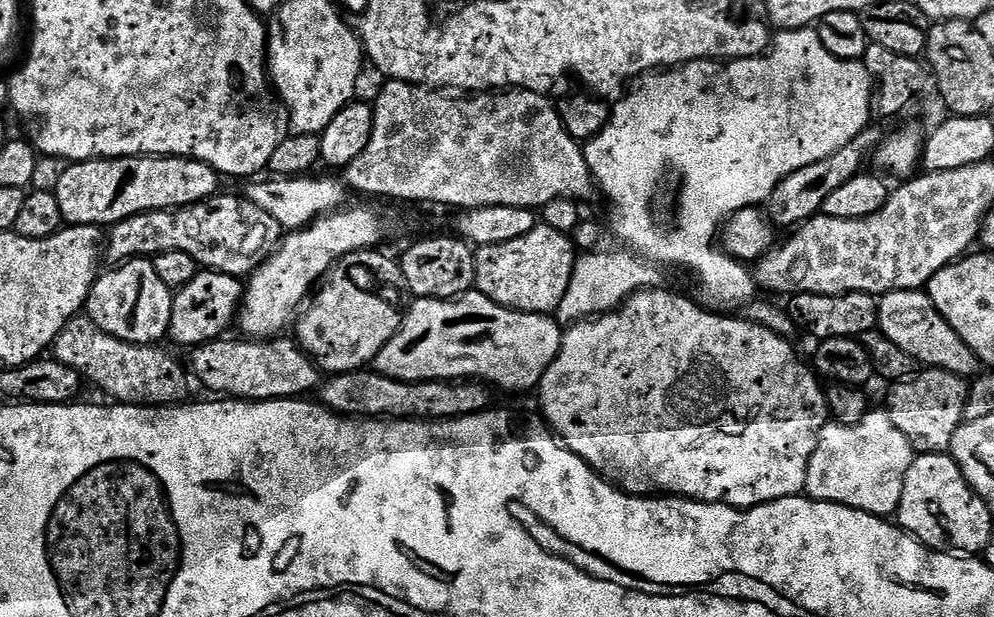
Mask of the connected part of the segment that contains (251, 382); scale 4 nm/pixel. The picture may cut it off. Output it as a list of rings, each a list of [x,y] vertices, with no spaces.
[[[221,338],[219,340],[211,340],[208,344],[199,345],[191,349],[190,356],[192,356],[192,368],[190,364],[190,372],[193,377],[196,376],[205,384],[206,387],[212,391],[212,394],[219,394],[224,398],[231,398],[233,400],[247,400],[249,402],[255,402],[258,400],[291,400],[293,398],[304,398],[309,394],[307,392],[315,393],[319,389],[322,383],[322,373],[319,368],[316,367],[315,362],[310,359],[306,353],[301,350],[299,344],[295,339],[288,338],[269,338],[266,340],[257,340],[255,338],[239,338],[240,340],[228,340],[229,338]]]

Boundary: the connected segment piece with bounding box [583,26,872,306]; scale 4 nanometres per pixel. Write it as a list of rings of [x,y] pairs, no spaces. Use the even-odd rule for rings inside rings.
[[[809,26],[777,31],[768,51],[763,56],[752,56],[749,60],[730,60],[721,64],[712,60],[698,60],[691,64],[673,67],[671,70],[660,70],[655,74],[645,75],[639,83],[632,87],[623,93],[625,96],[617,102],[616,108],[614,104],[606,127],[593,140],[589,140],[583,145],[584,157],[589,170],[592,171],[593,181],[598,185],[599,191],[600,188],[604,191],[603,195],[606,200],[616,200],[616,204],[622,205],[620,213],[624,215],[624,220],[632,220],[633,218],[641,220],[646,218],[648,204],[660,204],[662,206],[668,204],[668,194],[662,192],[663,181],[670,173],[679,174],[685,192],[679,196],[682,208],[678,210],[674,227],[682,230],[679,234],[661,234],[660,232],[647,232],[645,228],[640,228],[640,236],[644,236],[644,240],[648,240],[648,244],[652,244],[652,249],[658,254],[662,254],[664,260],[666,258],[688,260],[688,264],[700,266],[700,272],[704,272],[703,291],[708,291],[708,296],[714,303],[747,305],[758,292],[758,285],[753,273],[749,269],[747,272],[744,269],[747,267],[741,261],[733,260],[725,251],[721,256],[712,256],[712,252],[708,252],[708,247],[710,247],[708,232],[718,232],[724,221],[728,219],[729,210],[755,208],[763,205],[768,193],[774,190],[774,186],[778,186],[778,182],[782,182],[782,178],[794,174],[794,170],[802,170],[802,166],[810,166],[814,162],[822,162],[822,158],[830,158],[830,154],[842,150],[842,146],[849,144],[859,132],[869,127],[872,116],[872,107],[870,106],[872,79],[866,70],[866,66],[859,60],[834,58],[834,54],[830,54],[830,50],[826,50],[826,46],[822,46],[815,27]]]

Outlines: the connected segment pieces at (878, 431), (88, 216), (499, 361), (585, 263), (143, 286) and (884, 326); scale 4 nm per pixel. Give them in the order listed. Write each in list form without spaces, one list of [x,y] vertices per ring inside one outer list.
[[[869,410],[856,424],[837,424],[829,422],[820,431],[816,449],[810,458],[806,474],[804,492],[813,500],[825,500],[831,504],[841,504],[854,510],[868,512],[872,516],[888,518],[899,509],[902,498],[902,482],[906,482],[906,470],[910,470],[914,450],[906,442],[906,434],[890,422],[887,411]]]
[[[124,156],[121,160],[81,160],[69,163],[66,175],[58,182],[55,195],[61,211],[63,223],[68,226],[95,224],[111,226],[140,212],[153,212],[167,208],[185,208],[200,204],[217,195],[216,188],[222,183],[219,172],[215,172],[206,162],[186,156]]]
[[[475,290],[466,293],[465,296],[457,296],[454,300],[416,300],[413,305],[409,312],[403,313],[398,334],[394,334],[390,342],[386,342],[386,346],[374,361],[375,371],[395,380],[478,380],[491,382],[504,392],[524,392],[527,388],[535,389],[539,385],[540,379],[560,353],[562,328],[551,315],[504,308]]]
[[[591,252],[577,257],[569,289],[558,311],[561,321],[580,322],[597,314],[615,311],[633,293],[644,290],[644,268],[640,268],[637,254],[621,253]]]
[[[148,258],[125,260],[111,270],[113,272],[105,276],[104,273],[97,275],[88,292],[86,314],[102,331],[122,342],[159,345],[168,335],[173,289],[158,278],[158,270],[154,270],[152,260]]]
[[[927,291],[915,292],[886,292],[879,297],[880,323],[879,331],[883,332],[890,342],[902,346],[906,354],[910,354],[921,365],[934,368],[945,368],[947,372],[953,372],[965,378],[977,375],[978,361],[976,355],[958,338],[958,334],[942,318]]]

